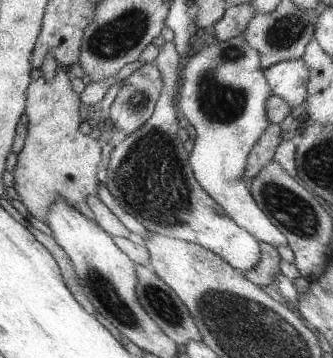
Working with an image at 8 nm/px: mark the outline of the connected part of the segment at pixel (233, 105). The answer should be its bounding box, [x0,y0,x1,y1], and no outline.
[178,36,289,248]

